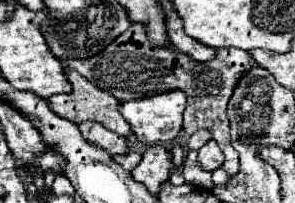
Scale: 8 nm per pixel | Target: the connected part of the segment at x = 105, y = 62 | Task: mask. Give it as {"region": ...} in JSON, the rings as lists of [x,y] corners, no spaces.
{"region":[[[132,24],[124,34],[120,34],[112,44],[108,44],[96,56],[90,56],[86,60],[68,58],[62,62],[66,68],[80,72],[86,80],[90,80],[98,88],[116,96],[120,102],[146,98],[168,90],[184,90],[188,96],[188,106],[184,112],[184,132],[194,134],[198,130],[208,130],[226,156],[224,162],[226,172],[228,174],[238,172],[238,152],[230,144],[226,104],[228,98],[232,96],[238,78],[252,68],[252,58],[248,52],[238,48],[220,48],[216,50],[216,58],[198,64],[196,60],[184,56],[184,52],[180,52],[170,44],[154,46],[144,32],[144,24]]]}

